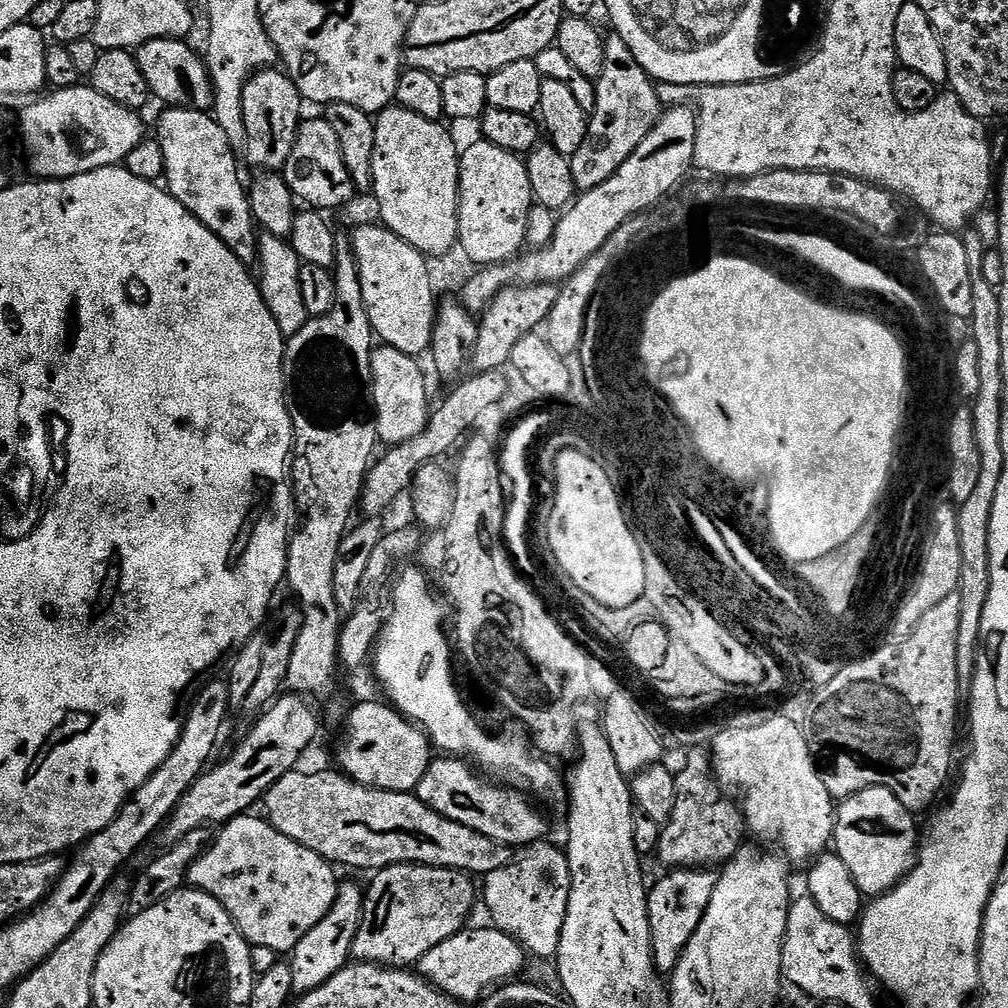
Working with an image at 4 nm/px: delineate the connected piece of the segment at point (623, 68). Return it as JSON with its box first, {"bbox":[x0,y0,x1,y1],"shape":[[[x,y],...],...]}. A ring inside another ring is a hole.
{"bbox":[570,34,662,192],"shape":[[[612,34],[607,37],[604,45],[604,59],[602,74],[594,82],[596,105],[588,118],[588,133],[582,146],[578,146],[578,150],[570,158],[574,182],[580,192],[588,192],[591,188],[596,188],[610,179],[620,169],[622,162],[626,162],[626,158],[630,158],[634,150],[638,150],[642,138],[650,134],[650,130],[660,121],[662,115],[660,96],[656,93],[657,85],[652,77],[642,70],[642,66],[633,60],[632,52],[621,36]]]}

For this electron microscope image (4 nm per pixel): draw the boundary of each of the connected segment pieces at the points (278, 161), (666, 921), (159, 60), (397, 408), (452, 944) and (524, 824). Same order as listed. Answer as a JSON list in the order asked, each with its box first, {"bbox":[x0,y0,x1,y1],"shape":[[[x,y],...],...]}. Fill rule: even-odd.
[{"bbox":[242,66,302,172],"shape":[[[269,66],[254,73],[242,90],[242,118],[246,122],[246,157],[256,170],[280,172],[294,150],[296,135],[302,123],[300,116],[302,97],[298,86],[288,73],[276,66]]]},{"bbox":[648,867,717,970],"shape":[[[681,867],[669,871],[656,885],[651,885],[648,893],[648,921],[652,935],[652,963],[660,970],[671,970],[682,958],[698,922],[714,898],[717,873],[712,870],[701,870],[699,867]]]},{"bbox":[135,40,216,110],"shape":[[[151,40],[135,49],[138,66],[148,83],[149,93],[164,106],[173,108],[199,108],[208,110],[216,97],[212,89],[212,76],[208,72],[205,57],[200,56],[184,40]]]},{"bbox":[372,346,430,446],"shape":[[[376,346],[372,350],[372,407],[376,417],[379,443],[393,446],[410,442],[424,432],[430,417],[428,388],[417,357],[402,354],[396,348]]]},{"bbox":[418,926,526,1005],"shape":[[[491,926],[472,927],[465,927],[464,931],[446,938],[446,942],[438,942],[434,950],[426,950],[418,965],[419,975],[432,987],[465,1005],[475,1005],[493,986],[515,981],[526,959],[524,949],[513,936]]]},{"bbox":[414,759,548,846],"shape":[[[433,759],[422,782],[418,782],[414,795],[438,814],[462,826],[470,826],[470,830],[478,830],[478,834],[499,844],[531,846],[545,839],[544,831],[547,830],[548,824],[523,791],[501,786],[485,778],[471,763],[463,759]]]}]

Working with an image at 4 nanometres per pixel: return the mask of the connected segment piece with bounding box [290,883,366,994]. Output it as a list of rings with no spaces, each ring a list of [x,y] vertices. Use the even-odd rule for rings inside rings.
[[[341,883],[337,887],[336,901],[330,914],[326,914],[326,918],[322,918],[322,922],[318,922],[318,926],[314,926],[314,930],[310,930],[310,934],[306,934],[306,938],[302,938],[298,946],[294,946],[290,960],[292,960],[292,988],[296,994],[318,990],[331,976],[338,974],[340,969],[349,963],[352,943],[364,913],[365,895],[363,887]]]

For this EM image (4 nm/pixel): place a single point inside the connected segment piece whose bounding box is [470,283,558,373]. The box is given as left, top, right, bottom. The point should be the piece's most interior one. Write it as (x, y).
(518, 310)

